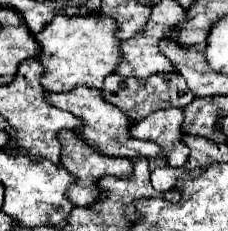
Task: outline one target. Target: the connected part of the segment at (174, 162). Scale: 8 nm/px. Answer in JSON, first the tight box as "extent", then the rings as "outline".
{"extent":[132,106,190,168],"outline":[[[170,106],[156,110],[148,118],[136,122],[132,126],[132,134],[136,138],[154,140],[156,144],[164,146],[164,150],[168,150],[166,154],[168,164],[178,168],[188,162],[188,154],[190,154],[190,148],[182,142],[184,136],[182,122],[184,122],[184,110]]]}

